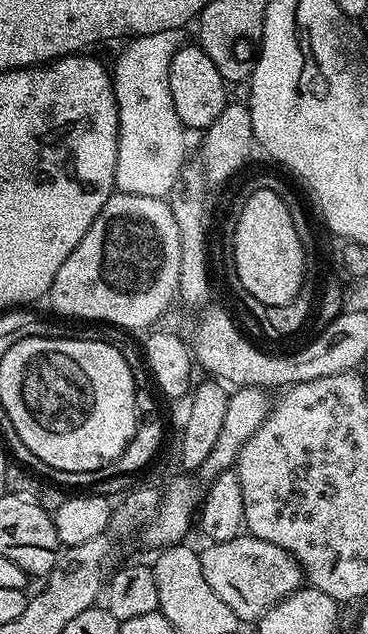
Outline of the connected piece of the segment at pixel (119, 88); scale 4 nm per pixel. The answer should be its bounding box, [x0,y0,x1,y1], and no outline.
[111,30,187,198]

